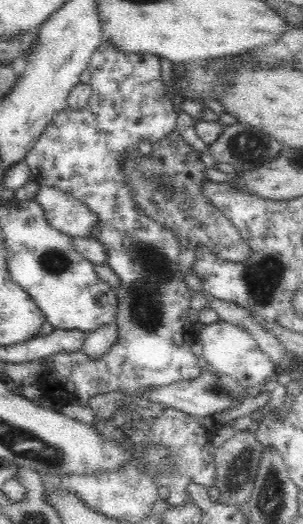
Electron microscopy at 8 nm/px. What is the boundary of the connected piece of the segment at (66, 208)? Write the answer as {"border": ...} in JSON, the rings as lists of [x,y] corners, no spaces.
{"border":[[[42,186],[34,201],[40,203],[48,224],[65,235],[91,238],[97,229],[96,214],[60,189]]]}

